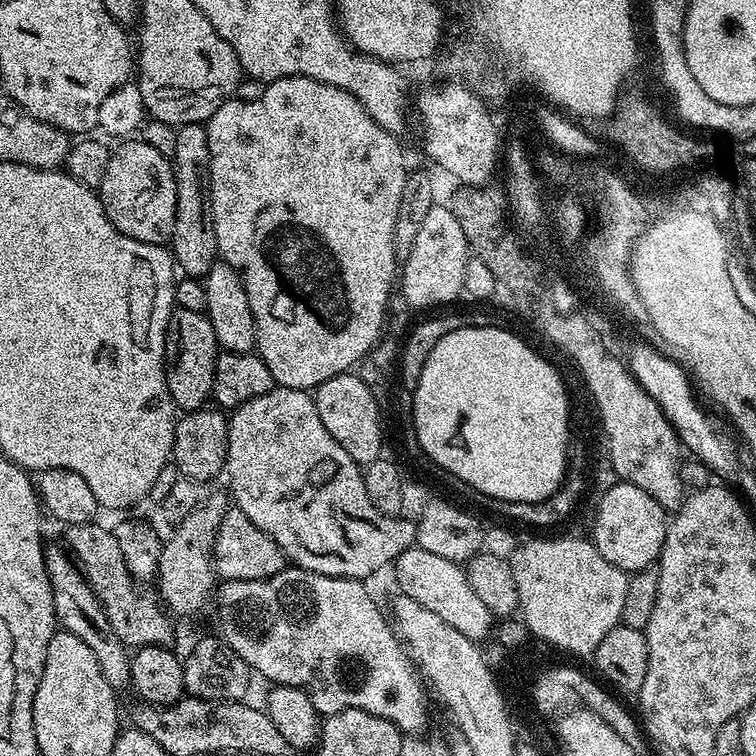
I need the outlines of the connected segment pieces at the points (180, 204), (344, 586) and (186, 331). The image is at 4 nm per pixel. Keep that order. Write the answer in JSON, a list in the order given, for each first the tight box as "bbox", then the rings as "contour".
[{"bbox":[170,124,218,278],"contour":[[[185,124],[176,128],[176,153],[170,157],[176,169],[176,217],[174,218],[174,234],[170,241],[170,255],[175,267],[184,271],[188,278],[203,278],[208,275],[218,262],[216,235],[214,234],[214,218],[208,188],[208,171],[210,170],[210,142],[208,129],[204,124]]]},{"bbox":[218,566,428,733],"contour":[[[295,566],[285,567],[284,571],[265,580],[224,580],[218,588],[218,600],[220,596],[220,608],[224,611],[225,618],[232,620],[232,637],[227,637],[226,642],[247,662],[253,672],[264,674],[273,685],[303,688],[313,700],[313,704],[321,717],[327,718],[347,708],[357,708],[358,710],[366,710],[370,714],[378,714],[382,718],[394,722],[400,727],[401,733],[423,733],[423,728],[428,724],[428,700],[424,697],[425,685],[422,683],[405,645],[398,639],[389,617],[385,613],[384,617],[380,613],[379,606],[372,601],[372,596],[368,593],[368,586],[367,583],[359,580],[346,580],[342,576],[323,576]]]},{"bbox":[164,307,217,413],"contour":[[[177,307],[168,320],[164,343],[164,373],[172,403],[181,413],[201,409],[212,400],[217,355],[214,326],[210,326],[207,315],[198,310]]]}]

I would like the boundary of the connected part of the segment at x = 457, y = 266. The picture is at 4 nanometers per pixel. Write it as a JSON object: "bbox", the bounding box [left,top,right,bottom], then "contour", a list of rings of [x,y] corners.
{"bbox":[398,206,470,308],"contour":[[[435,206],[426,217],[422,230],[414,240],[410,256],[402,262],[402,275],[398,288],[404,291],[404,300],[412,308],[432,308],[435,304],[448,304],[462,296],[470,249],[466,234],[454,218],[451,207]]]}

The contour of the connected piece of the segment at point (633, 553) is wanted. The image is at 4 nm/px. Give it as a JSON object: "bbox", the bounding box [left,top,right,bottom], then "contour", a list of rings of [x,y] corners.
{"bbox":[590,482,669,574],"contour":[[[617,482],[605,496],[599,497],[598,503],[590,535],[598,554],[629,574],[651,569],[659,561],[666,538],[669,517],[665,508],[653,496],[646,494],[646,490],[623,482]]]}

